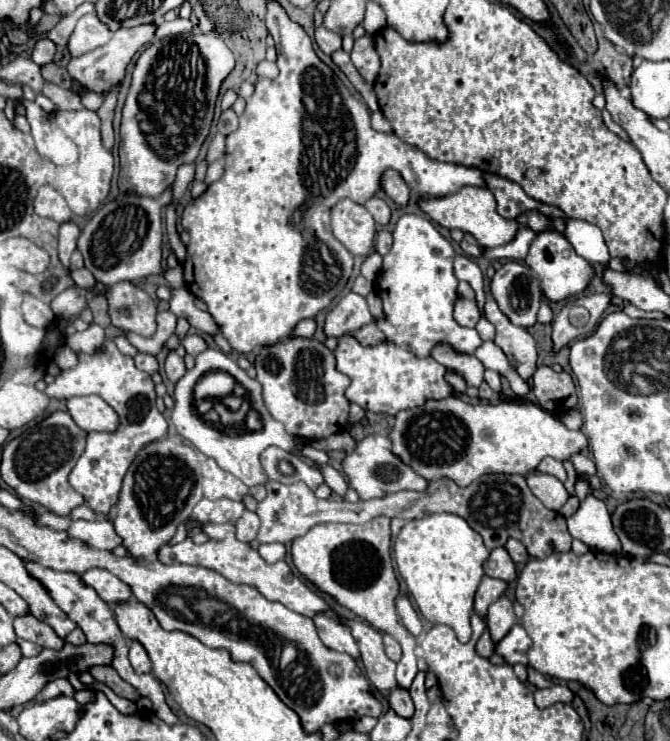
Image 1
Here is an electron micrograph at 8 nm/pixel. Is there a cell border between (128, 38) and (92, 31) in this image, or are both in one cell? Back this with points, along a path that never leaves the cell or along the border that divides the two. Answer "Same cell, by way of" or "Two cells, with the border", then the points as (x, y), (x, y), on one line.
Two cells, with the border (71, 58), (81, 57), (85, 53), (94, 51), (97, 47), (106, 45), (111, 40), (113, 32)

